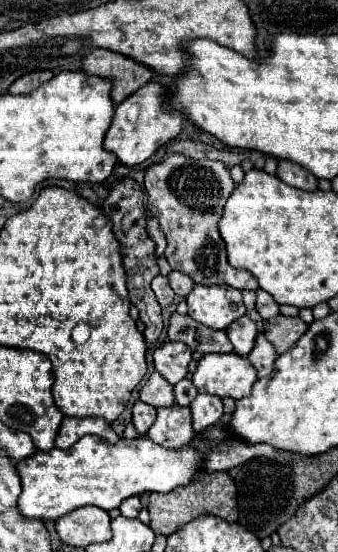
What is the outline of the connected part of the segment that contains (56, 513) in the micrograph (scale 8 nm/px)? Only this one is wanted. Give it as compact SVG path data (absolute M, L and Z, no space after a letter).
M84 436L68 450L54 448L50 452L36 452L32 458L16 464L22 480L18 510L28 518L42 520L56 520L88 504L112 510L130 496L140 496L144 492L172 492L178 486L190 484L196 480L204 462L206 456L202 456L192 444L168 450L148 438L122 438L116 444L106 444L106 440L98 436Z

